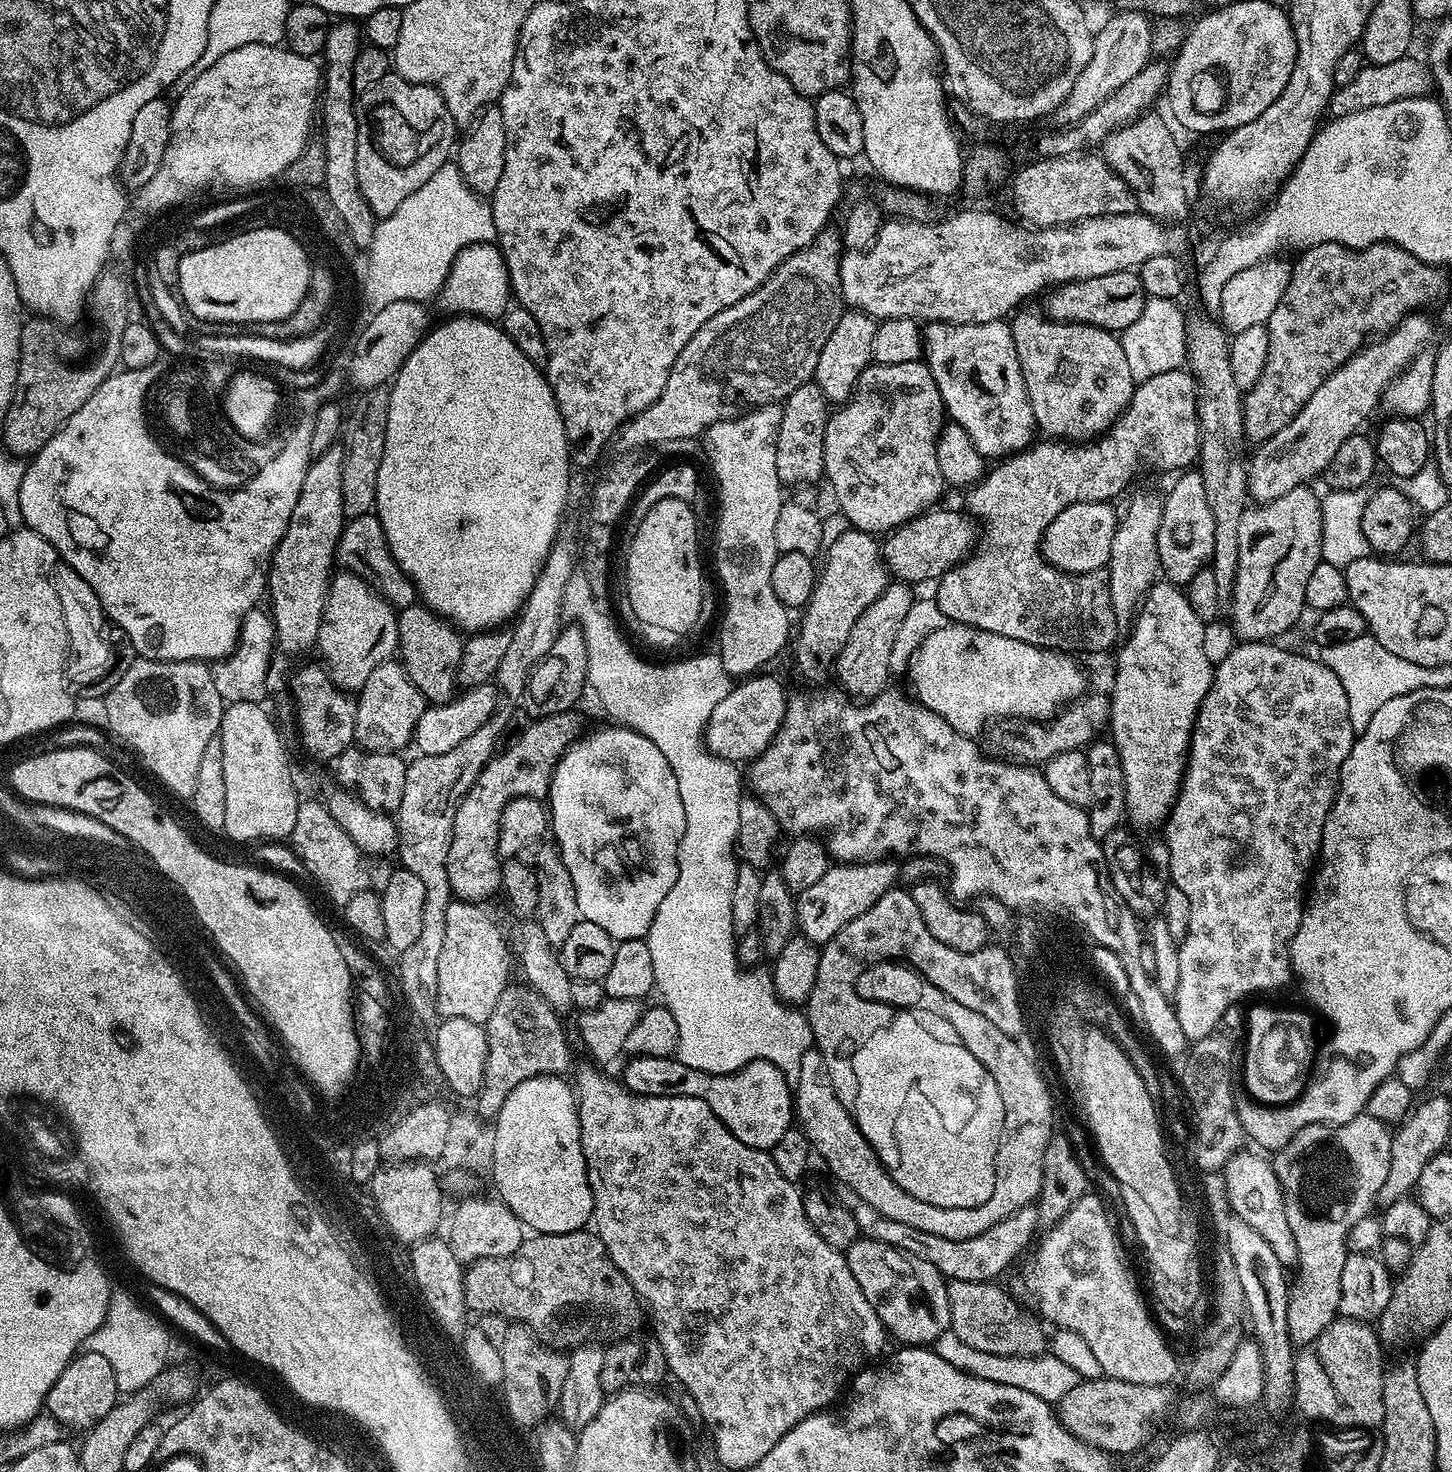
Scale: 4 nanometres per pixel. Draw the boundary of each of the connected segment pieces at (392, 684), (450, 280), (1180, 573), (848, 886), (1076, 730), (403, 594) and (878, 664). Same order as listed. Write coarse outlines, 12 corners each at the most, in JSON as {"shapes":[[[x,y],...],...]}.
{"shapes":[[[383,660],[355,702],[355,743],[403,753],[426,707]],[[499,247],[454,258],[439,300],[448,314],[490,321],[510,307]],[[1199,471],[1175,478],[1158,526],[1167,583],[1212,559],[1214,514]],[[891,859],[830,866],[795,897],[823,946],[897,887]],[[1104,695],[1080,698],[1049,724],[997,725],[999,755],[1040,766],[1090,744],[1110,718]],[[372,512],[351,517],[337,559],[399,610],[417,603]],[[889,583],[854,622],[834,665],[849,697],[889,683],[895,635],[914,601]]]}

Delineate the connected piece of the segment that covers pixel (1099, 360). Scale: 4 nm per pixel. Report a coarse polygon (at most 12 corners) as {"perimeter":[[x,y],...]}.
{"perimeter":[[1017,311],[1037,429],[1087,442],[1134,389],[1119,339]]}

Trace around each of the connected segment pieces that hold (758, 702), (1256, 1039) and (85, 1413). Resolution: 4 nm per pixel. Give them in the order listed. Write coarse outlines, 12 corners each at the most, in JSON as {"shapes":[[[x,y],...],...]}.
{"shapes":[[[756,674],[714,706],[713,756],[751,762],[772,744],[784,688]],[[1249,1007],[1247,1095],[1269,1106],[1304,1091],[1316,1024],[1292,1008]],[[87,1350],[50,1386],[47,1415],[91,1430],[118,1403],[114,1366]]]}

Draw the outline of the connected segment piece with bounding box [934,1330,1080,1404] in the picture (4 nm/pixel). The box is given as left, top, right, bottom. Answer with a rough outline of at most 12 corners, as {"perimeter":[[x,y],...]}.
{"perimeter":[[950,1330],[934,1350],[955,1369],[1051,1404],[1080,1381],[1053,1354],[975,1350]]}

